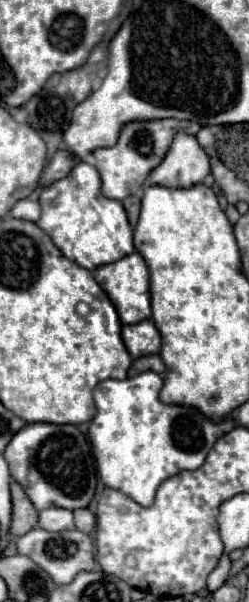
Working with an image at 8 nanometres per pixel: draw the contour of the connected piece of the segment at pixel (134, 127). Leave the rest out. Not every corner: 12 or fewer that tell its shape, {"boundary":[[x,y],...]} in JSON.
{"boundary":[[177,118],[127,122],[111,148],[93,152],[101,192],[135,194],[165,158]]}

